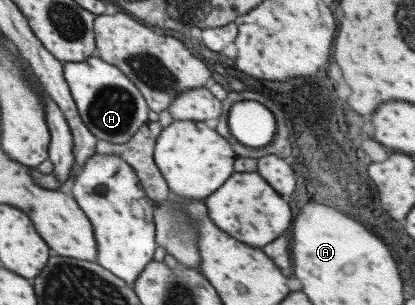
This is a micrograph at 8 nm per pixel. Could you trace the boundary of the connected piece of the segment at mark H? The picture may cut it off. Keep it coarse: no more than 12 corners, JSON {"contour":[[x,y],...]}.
{"contour":[[100,57],[63,63],[81,121],[97,140],[126,142],[149,108]]}

